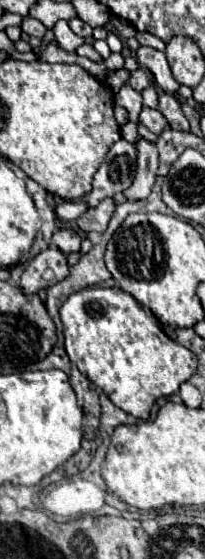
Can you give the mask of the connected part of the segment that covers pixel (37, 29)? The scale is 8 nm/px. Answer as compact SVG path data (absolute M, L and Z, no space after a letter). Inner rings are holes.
M27 16L27 18L23 20L21 28L23 28L23 32L27 32L29 36L37 36L37 38L43 38L43 34L45 34L45 30L47 30L39 20L35 20L35 18L31 18L31 16Z

